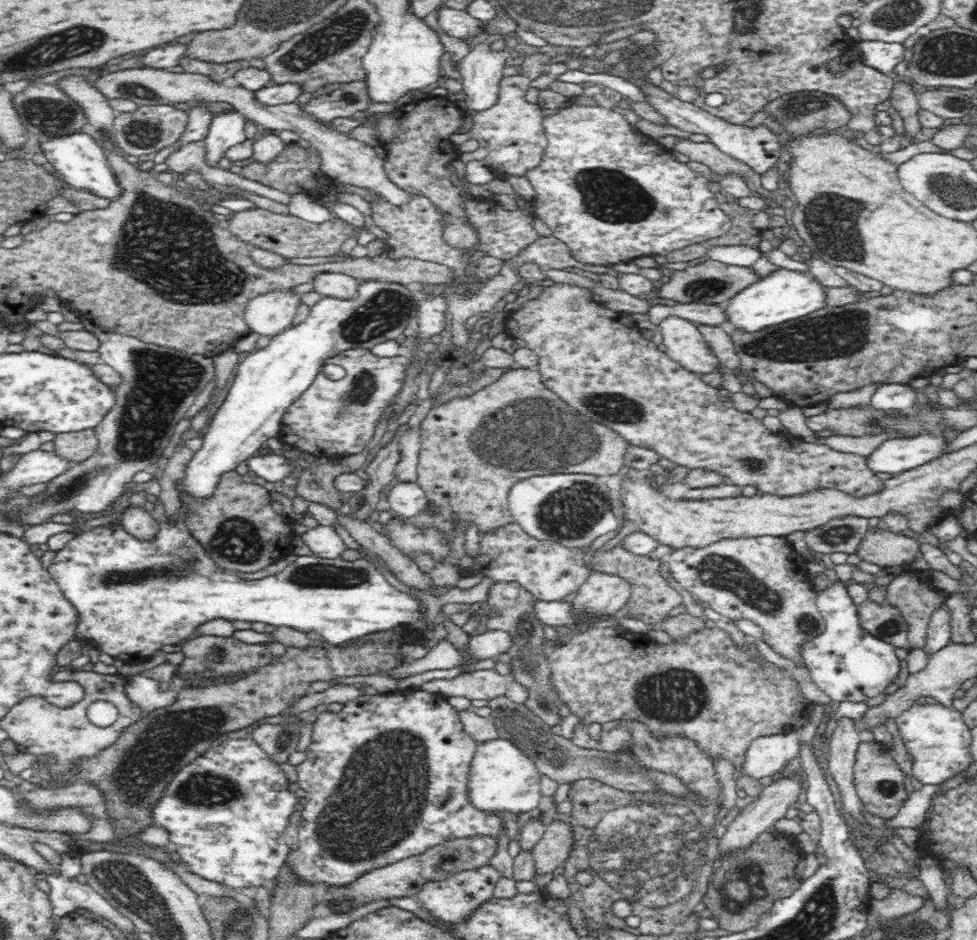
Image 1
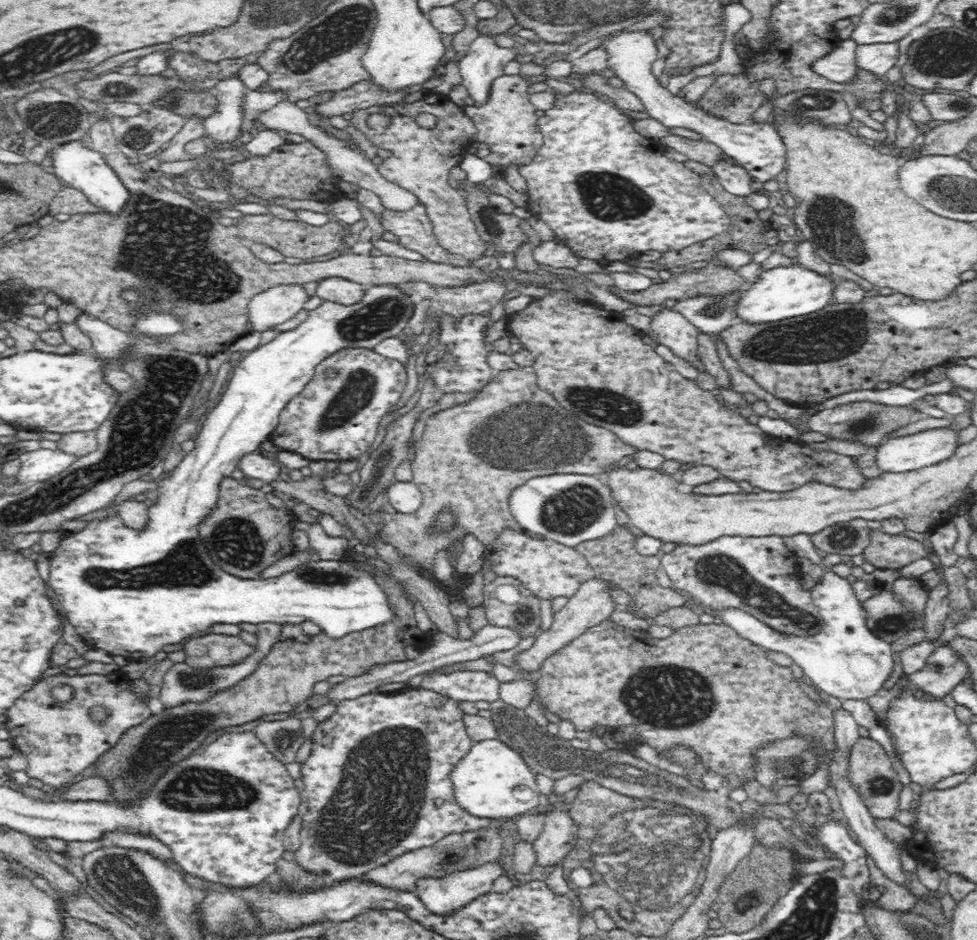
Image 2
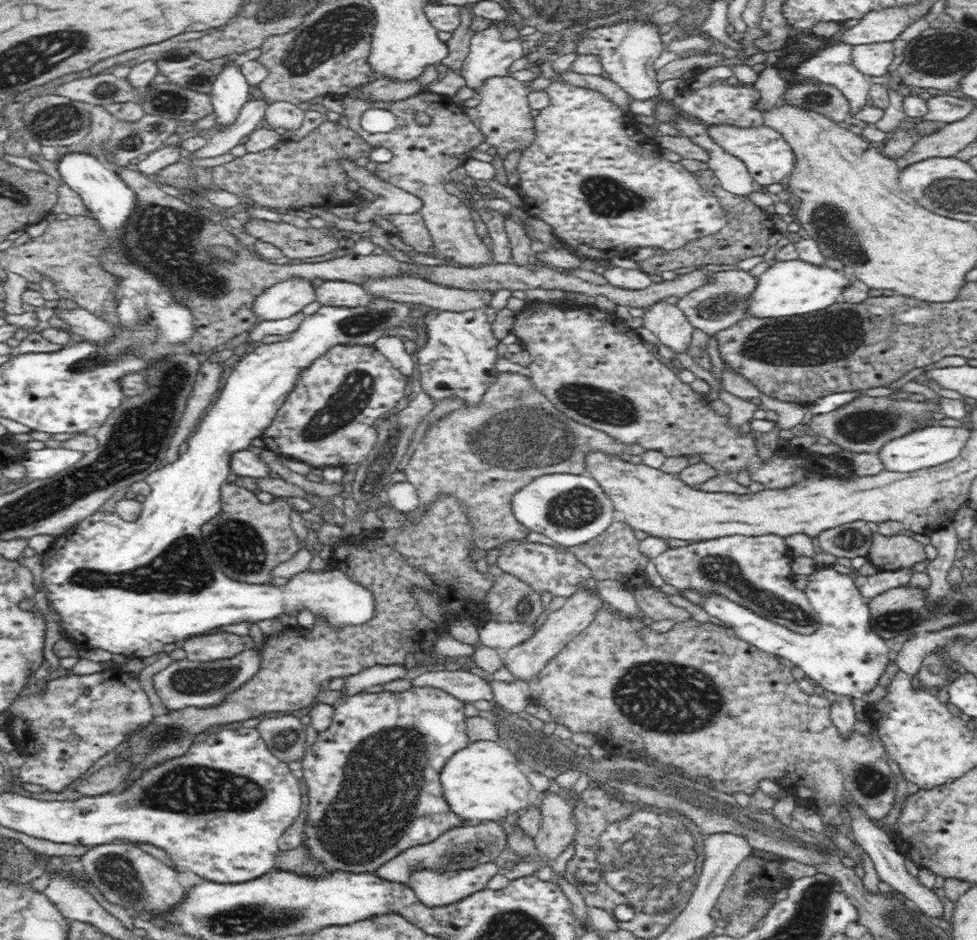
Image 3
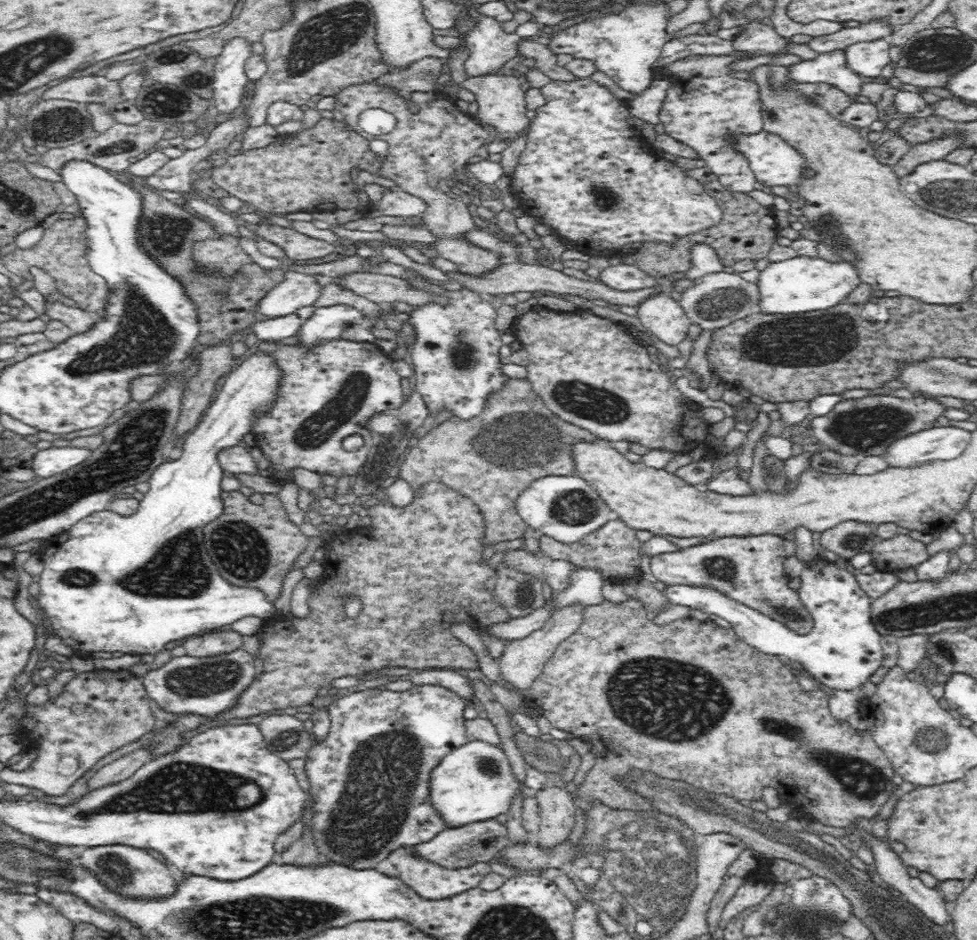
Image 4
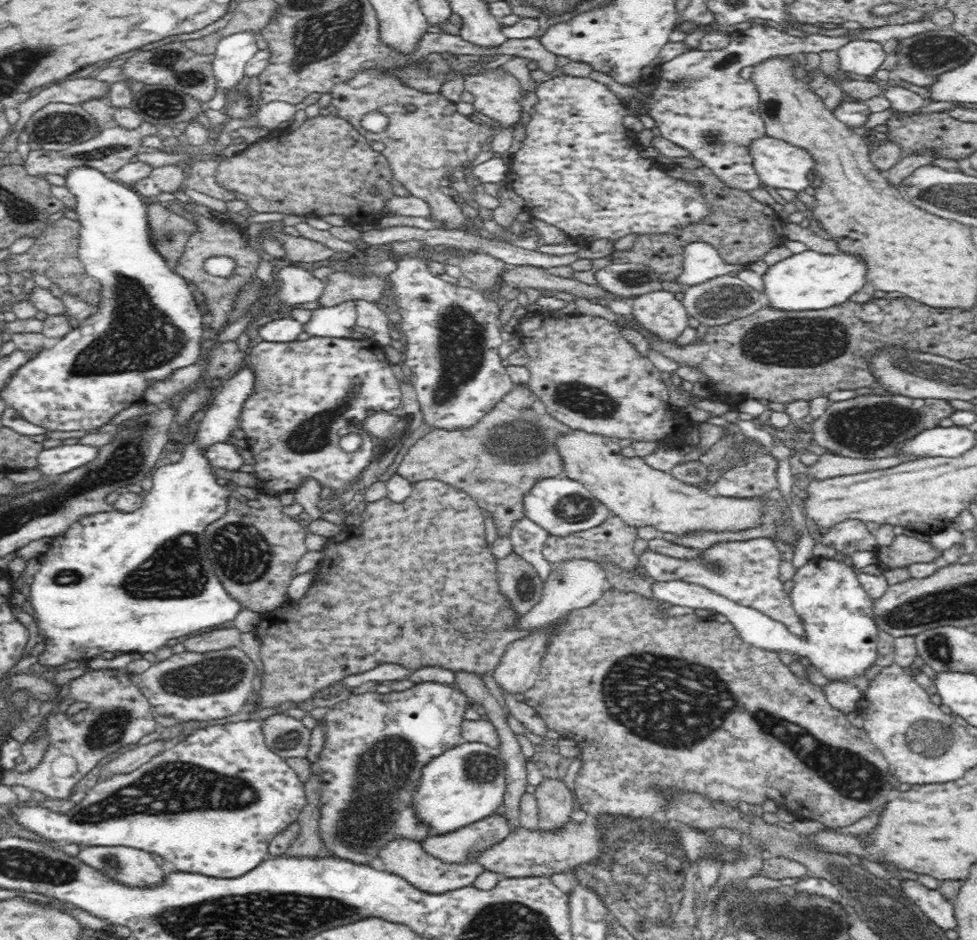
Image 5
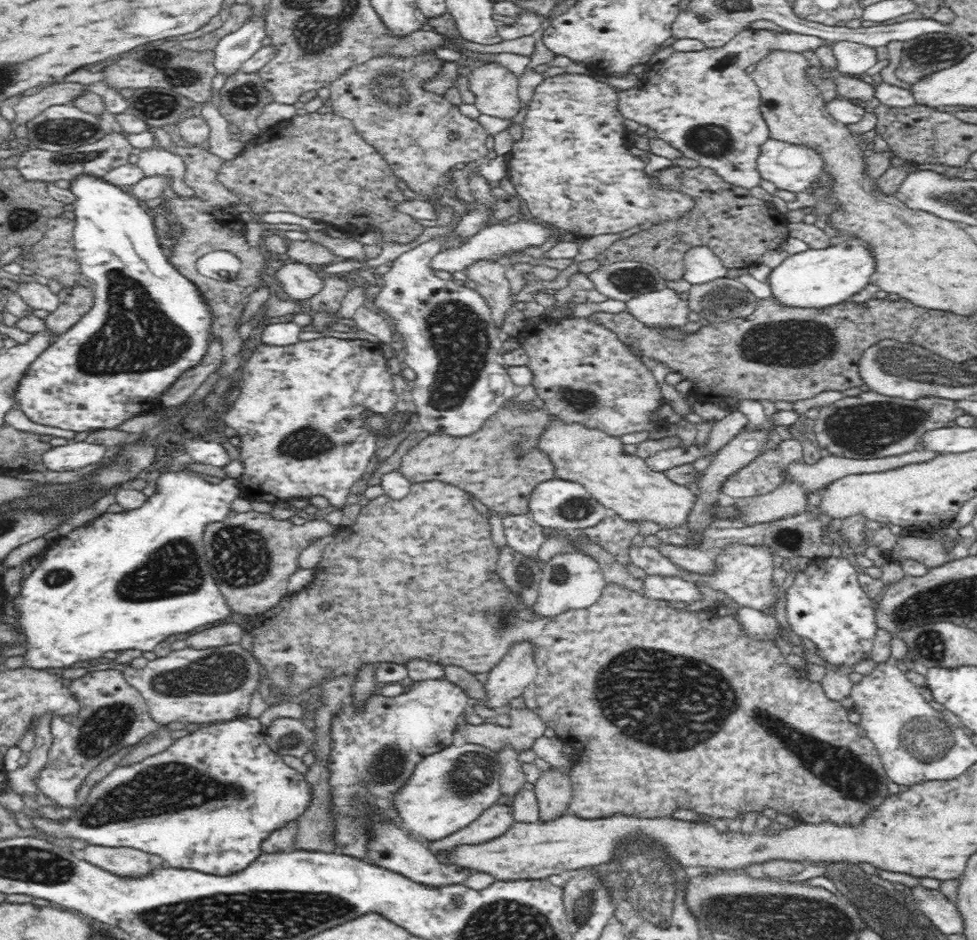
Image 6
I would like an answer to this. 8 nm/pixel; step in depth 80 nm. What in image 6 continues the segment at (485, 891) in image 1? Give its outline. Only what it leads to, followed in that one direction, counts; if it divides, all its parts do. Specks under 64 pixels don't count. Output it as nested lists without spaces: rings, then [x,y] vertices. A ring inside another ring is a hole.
[[[374,819],[372,824],[372,842],[368,848],[368,858],[374,860],[378,867],[402,874],[408,879],[422,883],[431,888],[444,888],[446,885],[464,885],[473,873],[470,869],[458,868],[458,865],[433,854],[420,839],[404,834],[395,824],[383,824],[380,819]]]

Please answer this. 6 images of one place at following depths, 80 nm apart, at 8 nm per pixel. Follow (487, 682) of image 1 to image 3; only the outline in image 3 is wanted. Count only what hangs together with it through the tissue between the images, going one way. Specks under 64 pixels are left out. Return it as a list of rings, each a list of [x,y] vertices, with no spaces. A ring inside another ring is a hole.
[[[462,669],[456,671],[426,672],[412,680],[417,687],[434,687],[458,697],[463,703],[476,700],[494,700],[490,681]]]

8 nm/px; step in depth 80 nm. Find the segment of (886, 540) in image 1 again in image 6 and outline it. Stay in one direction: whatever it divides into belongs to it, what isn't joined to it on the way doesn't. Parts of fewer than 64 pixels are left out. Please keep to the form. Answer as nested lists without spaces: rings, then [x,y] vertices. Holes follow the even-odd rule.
[[[898,535],[896,546],[892,550],[884,551],[883,556],[888,562],[899,564],[908,559],[915,560],[922,562],[930,569],[950,561],[950,556],[941,542],[936,542],[931,537],[923,538],[911,535]]]

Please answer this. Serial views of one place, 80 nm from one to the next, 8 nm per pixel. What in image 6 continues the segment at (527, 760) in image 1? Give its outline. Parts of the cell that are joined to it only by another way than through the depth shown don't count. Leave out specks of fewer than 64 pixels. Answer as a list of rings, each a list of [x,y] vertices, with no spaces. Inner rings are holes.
[[[478,744],[450,745],[425,756],[406,786],[393,798],[402,816],[398,827],[423,842],[438,841],[472,824],[501,795],[498,752]]]

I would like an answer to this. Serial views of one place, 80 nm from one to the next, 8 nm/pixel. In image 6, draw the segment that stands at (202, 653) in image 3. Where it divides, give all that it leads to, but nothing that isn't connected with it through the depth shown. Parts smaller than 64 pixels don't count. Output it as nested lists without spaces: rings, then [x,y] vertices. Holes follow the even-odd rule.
[[[238,623],[216,624],[210,630],[190,634],[184,642],[195,649],[218,648],[225,644],[240,644],[244,629]]]

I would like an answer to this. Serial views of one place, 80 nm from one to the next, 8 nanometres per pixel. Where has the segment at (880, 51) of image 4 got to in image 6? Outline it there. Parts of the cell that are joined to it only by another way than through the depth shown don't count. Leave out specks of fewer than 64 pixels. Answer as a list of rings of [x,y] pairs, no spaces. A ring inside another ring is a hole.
[[[840,41],[831,47],[838,60],[837,70],[844,75],[861,75],[879,61],[876,48],[867,44]]]

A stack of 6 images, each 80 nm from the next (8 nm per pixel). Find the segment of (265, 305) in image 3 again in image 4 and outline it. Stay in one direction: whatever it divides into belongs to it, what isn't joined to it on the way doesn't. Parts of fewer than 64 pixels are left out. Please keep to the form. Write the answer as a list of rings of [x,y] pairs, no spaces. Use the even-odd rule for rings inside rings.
[[[288,271],[282,282],[275,284],[259,301],[258,311],[262,316],[268,318],[283,317],[294,313],[304,306],[312,306],[313,302],[320,296],[321,286],[316,283],[313,276],[299,272]]]

